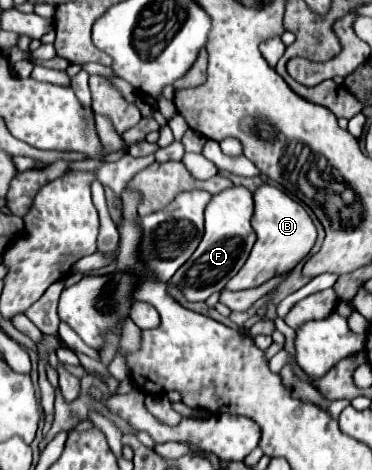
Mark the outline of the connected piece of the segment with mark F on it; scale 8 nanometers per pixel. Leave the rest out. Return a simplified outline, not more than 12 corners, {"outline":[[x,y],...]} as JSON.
{"outline":[[246,187],[216,193],[196,253],[170,279],[206,301],[256,241]]}

